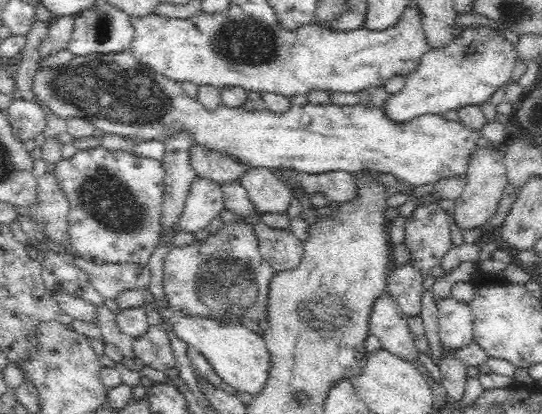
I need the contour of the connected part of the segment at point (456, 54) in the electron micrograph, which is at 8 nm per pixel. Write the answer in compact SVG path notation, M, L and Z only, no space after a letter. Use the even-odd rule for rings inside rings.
M479 26L464 30L445 47L431 48L422 55L416 71L405 76L405 87L392 94L384 105L386 116L396 122L407 122L422 115L441 115L464 106L478 106L510 82L517 53L515 46L498 31Z

